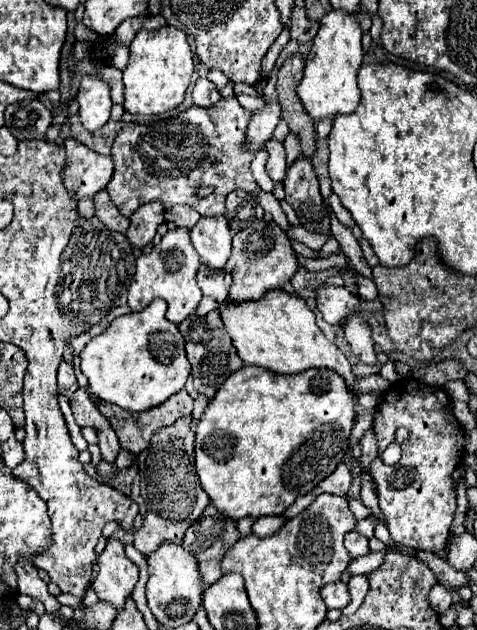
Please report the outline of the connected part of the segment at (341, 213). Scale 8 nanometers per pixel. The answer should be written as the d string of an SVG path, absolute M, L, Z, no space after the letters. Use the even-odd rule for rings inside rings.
M332 192L330 194L330 206L332 206L332 210L334 210L334 214L336 214L336 218L346 226L346 228L354 228L356 226L356 222L354 222L354 218L352 218L352 214L340 204L340 200L338 200L338 196Z

